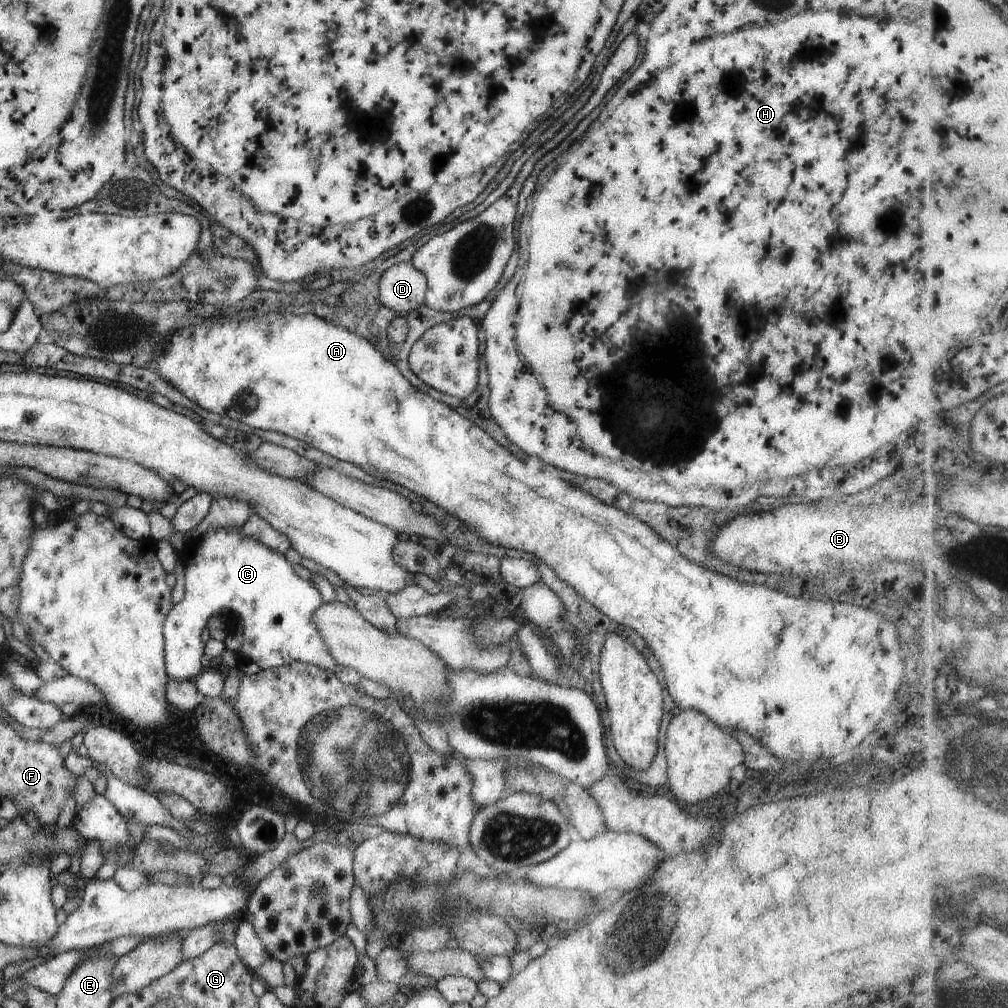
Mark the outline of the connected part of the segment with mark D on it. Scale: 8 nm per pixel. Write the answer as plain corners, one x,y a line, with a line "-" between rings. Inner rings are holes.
409,262
392,264
386,268
378,282
380,304
404,316
407,312
424,304
426,279

